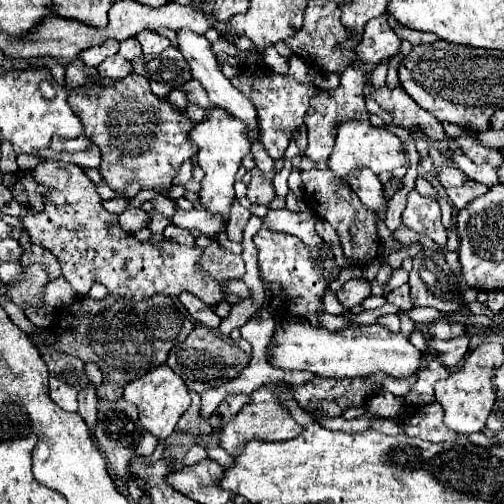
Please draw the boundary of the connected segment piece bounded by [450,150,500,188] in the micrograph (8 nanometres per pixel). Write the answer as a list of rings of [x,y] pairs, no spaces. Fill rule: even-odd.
[[[456,150],[456,152],[450,152],[450,158],[456,162],[456,166],[470,178],[470,180],[474,180],[474,182],[480,182],[480,184],[484,184],[484,186],[496,186],[500,180],[498,180],[498,174],[496,174],[496,168],[492,168],[492,166],[478,166],[478,164],[474,164],[470,158],[466,158],[464,154],[460,154],[460,150]]]

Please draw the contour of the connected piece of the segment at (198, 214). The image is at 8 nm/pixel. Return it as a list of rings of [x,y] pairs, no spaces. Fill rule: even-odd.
[[[176,208],[174,216],[172,216],[172,224],[186,228],[186,230],[200,230],[202,234],[214,234],[214,232],[222,232],[226,230],[226,224],[222,224],[222,218],[216,218],[204,210],[190,210],[184,212],[180,208]]]

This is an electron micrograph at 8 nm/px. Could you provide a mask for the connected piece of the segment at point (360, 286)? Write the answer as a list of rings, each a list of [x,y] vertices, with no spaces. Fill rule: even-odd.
[[[364,278],[360,280],[348,280],[340,290],[334,292],[338,302],[344,306],[344,308],[352,308],[352,306],[358,306],[362,304],[362,300],[366,296],[370,296],[370,286]]]

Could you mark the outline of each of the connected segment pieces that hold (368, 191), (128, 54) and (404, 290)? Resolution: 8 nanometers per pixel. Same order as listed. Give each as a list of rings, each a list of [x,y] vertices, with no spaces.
[[[354,170],[352,174],[342,178],[344,184],[348,188],[352,188],[360,202],[370,208],[370,210],[378,210],[378,218],[384,218],[386,214],[386,198],[384,198],[384,190],[382,190],[382,182],[378,180],[378,176],[372,170]]]
[[[128,38],[128,40],[120,42],[120,54],[122,54],[126,60],[132,60],[132,58],[140,56],[142,50],[140,50],[138,40],[136,40],[136,38]]]
[[[402,284],[400,288],[392,290],[386,298],[390,304],[398,306],[400,310],[412,310],[414,304],[412,304],[412,298],[410,298],[410,290],[408,290],[408,284]]]

